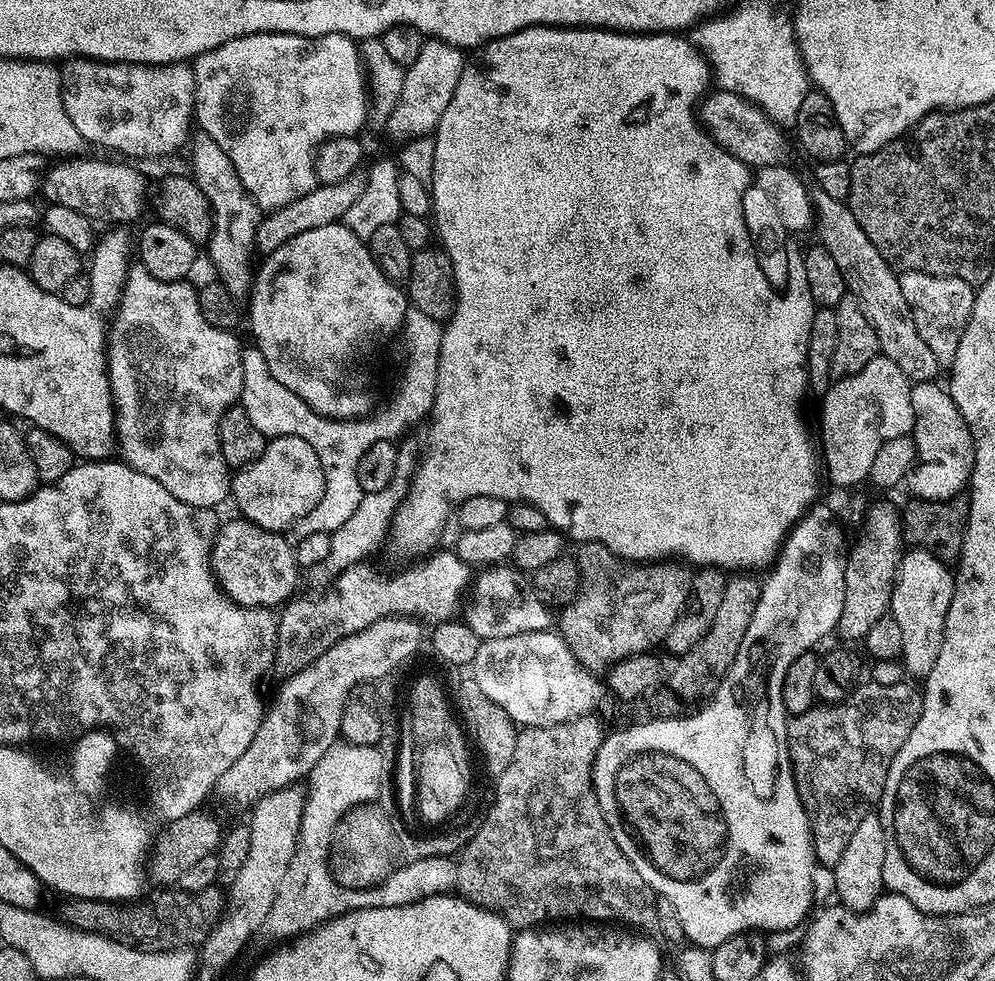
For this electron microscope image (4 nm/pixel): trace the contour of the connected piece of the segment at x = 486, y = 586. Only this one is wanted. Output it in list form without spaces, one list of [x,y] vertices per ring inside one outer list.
[[[498,566],[487,572],[480,582],[478,580],[475,583],[476,594],[466,615],[466,623],[470,630],[474,630],[474,634],[478,634],[480,641],[510,638],[514,634],[546,632],[553,627],[553,609],[536,593],[531,579],[525,573],[512,566]]]

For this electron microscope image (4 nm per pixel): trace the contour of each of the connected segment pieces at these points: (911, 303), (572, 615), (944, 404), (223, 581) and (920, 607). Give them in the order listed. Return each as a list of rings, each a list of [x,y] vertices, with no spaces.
[[[906,271],[899,277],[902,296],[910,308],[914,326],[917,327],[922,342],[934,352],[942,366],[950,366],[973,312],[975,287],[957,276],[928,275],[921,271]]]
[[[598,542],[581,543],[574,559],[580,567],[580,589],[570,603],[563,605],[558,616],[558,635],[568,643],[576,659],[589,670],[603,669],[627,656],[639,656],[652,650],[668,636],[670,626],[688,601],[692,589],[693,569],[684,562],[633,562],[614,555]]]
[[[916,382],[912,386],[912,405],[916,424],[910,433],[916,444],[916,463],[908,472],[906,488],[918,500],[949,500],[969,487],[974,470],[974,438],[966,418],[958,410],[947,387],[936,382]]]
[[[243,518],[235,519],[228,520],[225,524],[223,521],[216,529],[216,538],[212,542],[210,557],[212,575],[216,577],[220,591],[224,592],[233,603],[240,604],[244,608],[275,609],[277,606],[283,605],[297,591],[298,565],[293,545],[289,544],[281,533],[271,532]]]
[[[913,547],[900,557],[896,571],[896,584],[892,588],[890,614],[902,629],[902,650],[899,659],[905,673],[926,678],[934,670],[938,650],[942,650],[942,638],[946,626],[946,610],[950,610],[952,595],[956,589],[954,572],[945,561],[939,560],[924,548]]]

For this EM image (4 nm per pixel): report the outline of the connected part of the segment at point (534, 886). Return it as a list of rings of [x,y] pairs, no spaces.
[[[571,723],[555,724],[549,728],[520,728],[514,742],[514,758],[510,758],[510,766],[502,770],[500,776],[495,777],[496,804],[488,808],[484,821],[479,821],[477,830],[469,838],[469,842],[460,849],[456,865],[458,866],[458,882],[455,891],[479,908],[489,908],[504,917],[504,921],[512,925],[513,929],[534,928],[547,925],[549,922],[572,922],[577,918],[583,918],[588,922],[619,922],[624,926],[640,926],[636,924],[651,925],[656,918],[656,893],[652,887],[644,881],[642,874],[634,870],[630,858],[618,850],[618,846],[612,841],[608,833],[606,822],[602,818],[602,810],[598,806],[596,788],[592,784],[592,762],[596,757],[597,741],[580,740]]]

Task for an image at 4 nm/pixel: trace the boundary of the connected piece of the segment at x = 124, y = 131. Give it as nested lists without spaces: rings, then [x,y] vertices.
[[[72,58],[63,65],[62,79],[66,114],[70,114],[74,130],[78,130],[89,145],[97,144],[100,148],[121,152],[124,155],[121,157],[132,158],[128,156],[168,156],[189,143],[196,107],[196,83],[187,63],[113,64],[106,60]]]

